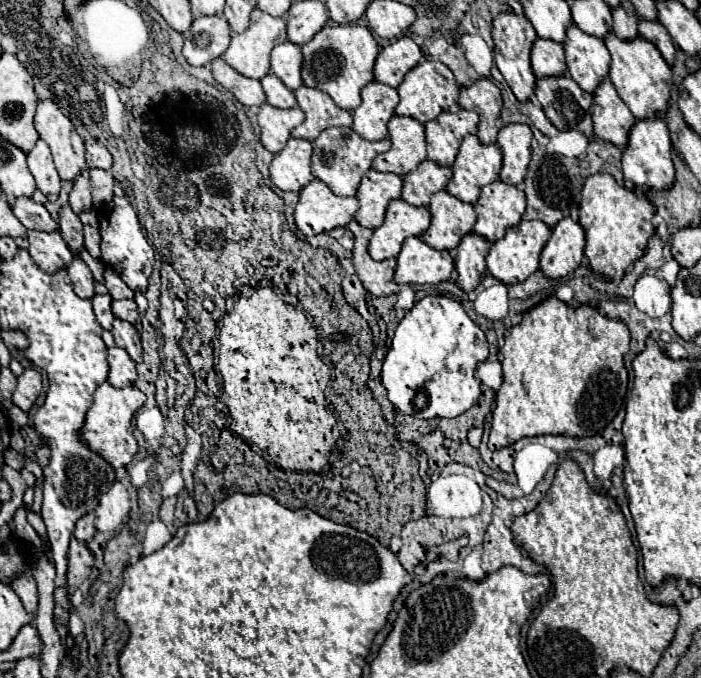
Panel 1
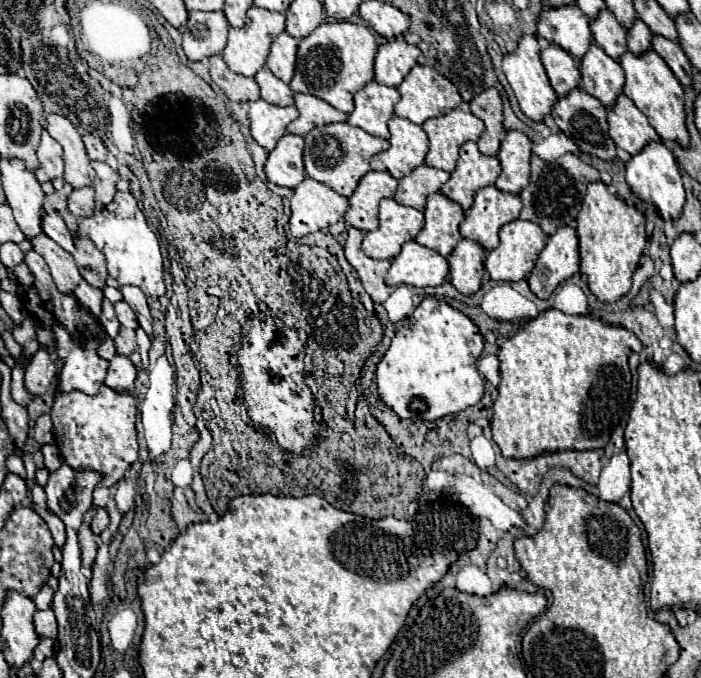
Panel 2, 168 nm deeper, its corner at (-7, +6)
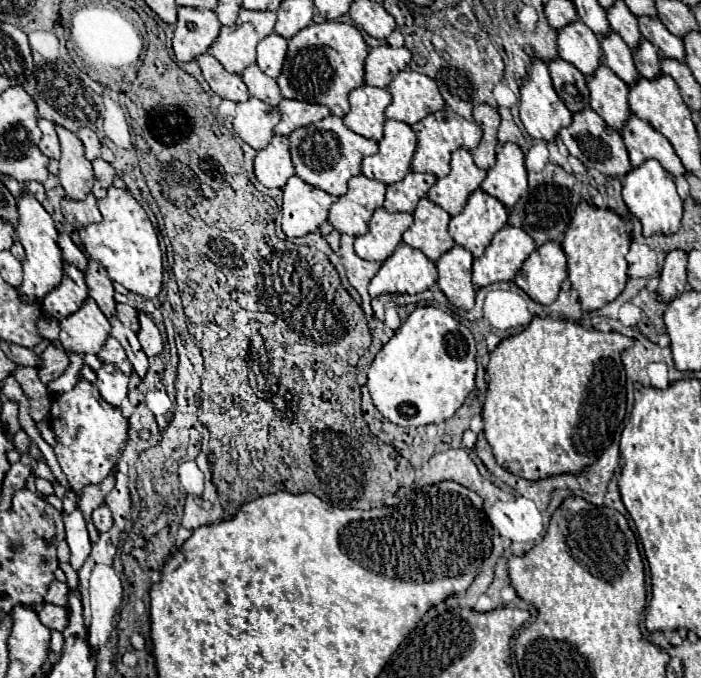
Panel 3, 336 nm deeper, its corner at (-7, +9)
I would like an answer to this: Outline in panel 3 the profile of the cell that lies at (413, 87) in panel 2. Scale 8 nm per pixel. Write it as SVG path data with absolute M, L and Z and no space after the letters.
M410 69L400 71L388 85L388 91L392 95L392 103L386 107L384 115L406 125L414 125L428 113L444 109L444 99L436 83Z

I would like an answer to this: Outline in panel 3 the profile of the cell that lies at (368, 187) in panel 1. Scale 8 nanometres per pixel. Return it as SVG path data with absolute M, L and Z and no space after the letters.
M356 175L348 181L348 193L338 197L338 201L328 211L328 223L346 235L358 237L368 231L368 221L372 213L384 203L386 185L364 175Z

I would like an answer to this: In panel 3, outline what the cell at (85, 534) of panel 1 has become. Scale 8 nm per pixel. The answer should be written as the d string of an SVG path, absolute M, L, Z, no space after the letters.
M106 505L96 507L94 513L92 513L92 521L94 521L94 525L96 525L96 529L100 533L102 531L108 531L112 527L112 513L110 513L110 509Z

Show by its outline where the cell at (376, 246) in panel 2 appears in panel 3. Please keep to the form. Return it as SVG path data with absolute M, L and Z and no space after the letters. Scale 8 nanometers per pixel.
M376 209L368 223L368 233L356 237L354 241L356 255L360 255L360 259L382 263L402 243L402 233L410 225L412 215L408 213L388 213L384 209Z

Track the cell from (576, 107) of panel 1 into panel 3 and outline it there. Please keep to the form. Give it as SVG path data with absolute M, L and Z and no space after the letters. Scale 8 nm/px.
M584 109L584 111L576 113L572 125L568 129L560 131L560 139L564 141L570 155L574 155L578 161L582 161L582 165L586 169L596 169L604 177L618 177L620 179L632 169L630 159L628 159L628 151L624 147L624 141L620 137L620 133L610 129L604 123L604 119L600 119L600 115L594 113L592 109Z

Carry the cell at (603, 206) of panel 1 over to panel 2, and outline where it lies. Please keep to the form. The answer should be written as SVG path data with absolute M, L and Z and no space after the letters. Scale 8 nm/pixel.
M604 182L588 184L582 208L576 216L580 238L580 272L586 274L590 290L602 302L614 302L632 286L632 274L638 268L640 256L646 248L646 216L622 198L612 194Z

